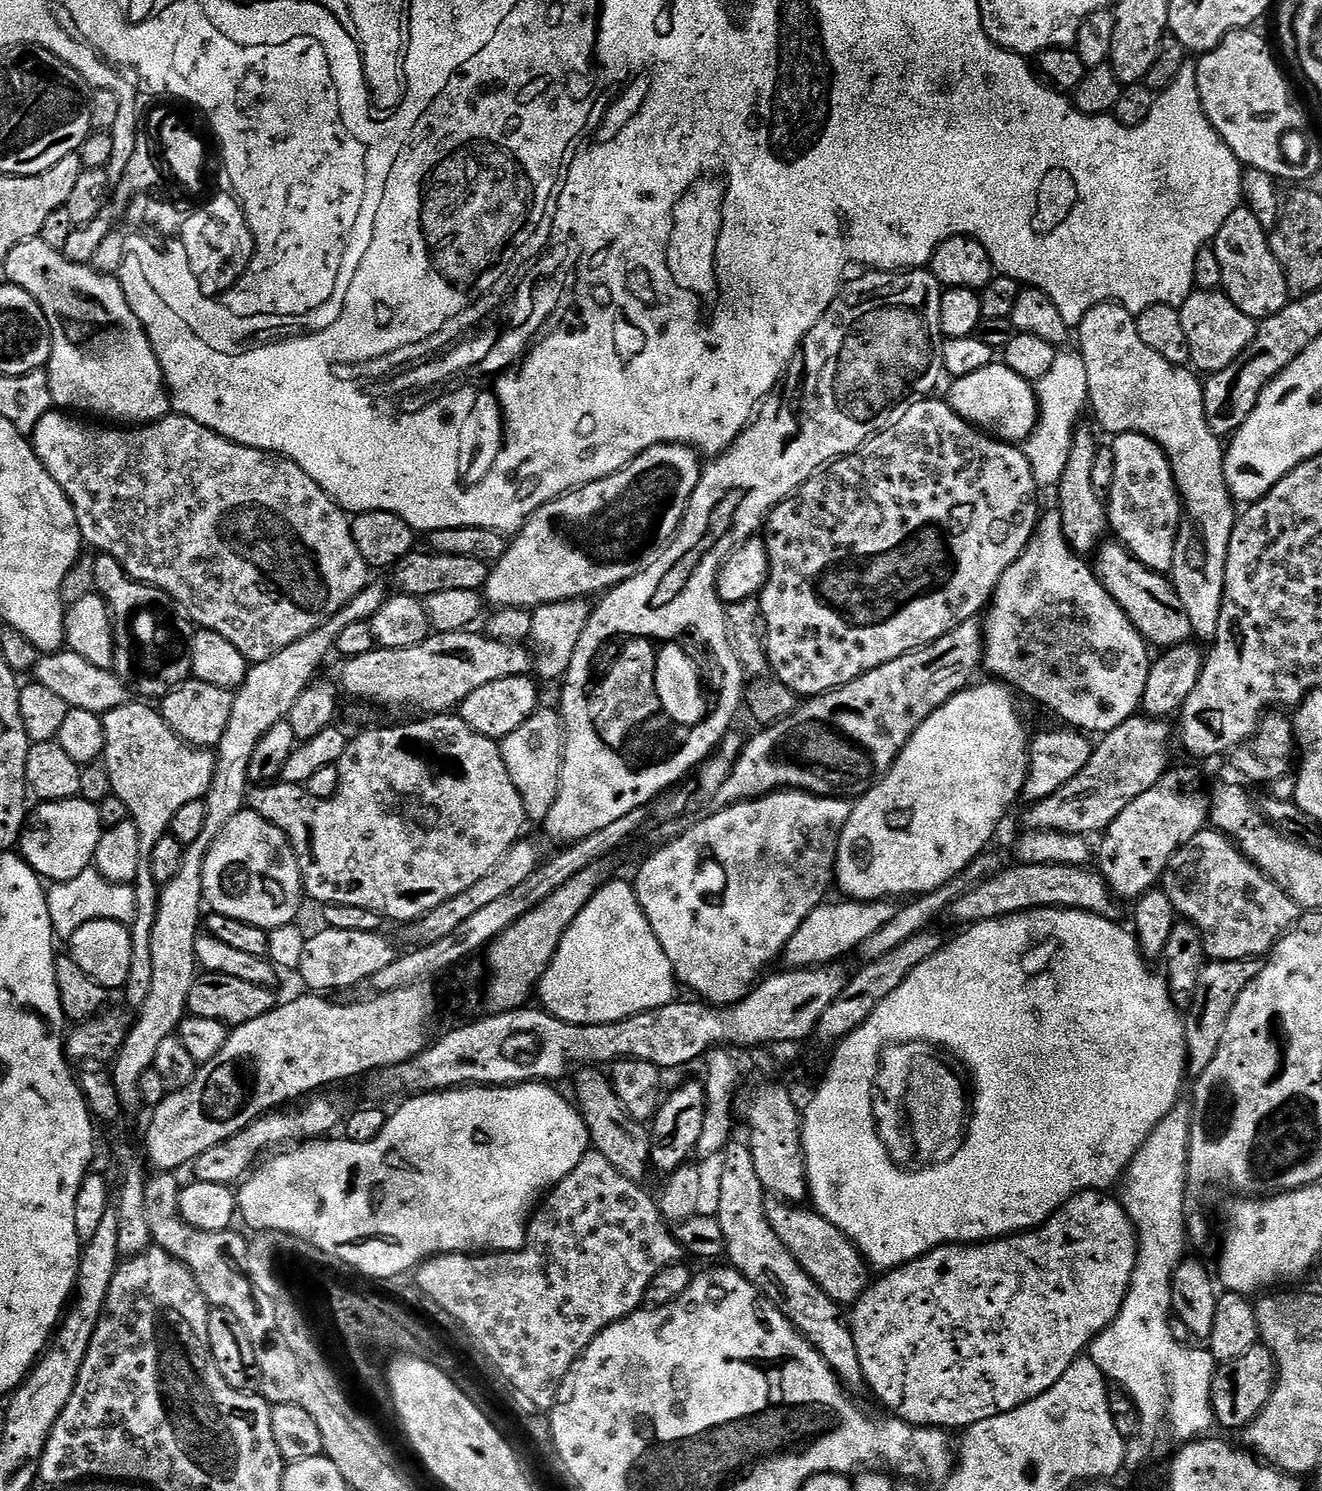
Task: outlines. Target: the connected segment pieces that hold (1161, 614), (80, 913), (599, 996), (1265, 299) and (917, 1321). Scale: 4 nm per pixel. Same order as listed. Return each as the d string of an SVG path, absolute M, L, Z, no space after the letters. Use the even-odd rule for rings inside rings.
M1112 538L1100 545L1094 553L1094 571L1100 585L1122 606L1140 635L1156 650L1167 650L1193 639L1190 617L1182 607L1182 598L1174 590L1171 579L1163 572L1155 572L1130 554L1119 540Z
M90 866L86 870L82 870L82 874L78 874L78 878L70 878L53 883L47 889L48 909L50 910L50 918L52 919L52 930L57 937L71 938L74 930L78 930L78 926L82 926L91 920L113 920L119 924L131 925L133 918L136 916L136 889L132 884L115 884L106 878L102 878L102 874L96 867Z
M612 878L596 891L594 898L590 898L590 902L586 902L582 914L578 914L578 918L574 918L574 922L566 930L566 934L554 954L552 965L544 971L544 976L539 982L538 1000L540 996L541 1001L539 1000L539 1003L545 1012L549 1012L551 1016L557 1016L560 1020L565 1020L567 1024L609 1024L610 1022L625 1020L631 1016L637 1016L643 1012L649 1012L655 1008L661 1008L673 1003L677 999L676 988L678 989L676 970L673 968L670 958L666 958L666 950L662 950L662 946L658 942L658 938L654 934L654 930L650 926L646 914L642 910L642 906L636 900L635 887L629 881L627 884L624 880L615 880L615 878Z
M1241 206L1232 211L1230 218L1226 218L1226 222L1222 222L1222 230L1218 230L1214 241L1218 266L1222 266L1220 288L1224 295L1230 298L1230 302L1234 302L1234 306L1238 306L1238 310L1242 310L1242 314L1246 314L1251 320L1257 322L1264 320L1267 316L1278 314L1278 310L1285 308L1290 299L1284 271L1280 269L1280 263L1270 250L1268 238L1269 233L1264 231L1262 222L1258 222L1258 218L1254 218L1254 214L1249 208Z
M1104 1190L1078 1192L1069 1198L1048 1223L1041 1224L1030 1232L1018 1232L1014 1236L1002 1236L998 1240L985 1240L982 1244L944 1244L925 1256L911 1260L902 1268L893 1268L880 1281L869 1283L860 1299L850 1308L850 1327L854 1334L854 1346L858 1346L858 1358L866 1365L866 1384L870 1389L880 1392L880 1400L889 1408L893 1417L902 1419L908 1424L941 1430L963 1430L974 1422L1006 1414L1020 1404L1038 1398L1075 1360L1081 1359L1080 1352L1089 1347L1092 1339L1118 1318L1122 1302L1128 1293L1130 1278L1134 1274L1136 1255L1140 1249L1136 1242L1136 1228L1126 1210L1120 1205L1115 1195Z

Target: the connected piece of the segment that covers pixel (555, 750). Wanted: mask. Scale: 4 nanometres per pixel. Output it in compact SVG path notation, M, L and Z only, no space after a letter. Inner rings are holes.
M541 707L514 734L499 741L500 753L510 770L516 792L520 795L520 804L529 821L542 822L550 814L556 795L560 789L560 771L564 761L564 717L555 707Z

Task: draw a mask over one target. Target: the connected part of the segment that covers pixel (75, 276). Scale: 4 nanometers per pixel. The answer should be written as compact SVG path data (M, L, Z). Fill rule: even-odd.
M33 238L18 242L2 262L8 275L5 276L7 283L26 290L26 294L38 302L42 314L46 314L46 322L52 331L51 358L46 371L53 405L76 414L93 412L96 416L105 416L108 419L105 421L127 422L132 426L151 424L153 420L169 415L170 393L164 382L164 371L142 322L132 312L119 279L115 275L97 273L91 263L75 264L64 255L61 249L51 248L39 238Z

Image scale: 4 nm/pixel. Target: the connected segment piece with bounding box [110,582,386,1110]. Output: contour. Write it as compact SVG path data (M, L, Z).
M376 582L368 583L346 607L338 610L338 614L334 614L325 624L318 626L318 630L298 638L298 642L286 646L286 650L278 650L278 654L274 654L257 664L252 664L244 681L240 683L239 688L235 689L234 710L230 710L230 723L226 726L226 734L222 734L222 742L217 744L214 749L216 769L214 770L214 778L210 782L208 794L203 799L206 808L204 833L193 844L189 844L183 849L178 861L180 869L172 877L169 875L167 877L167 880L169 879L168 885L165 883L160 889L154 938L150 938L150 955L154 957L154 978L152 978L150 986L150 998L146 998L146 1002L138 1010L140 1021L137 1024L135 1021L129 1027L126 1042L120 1047L119 1052L116 1053L116 1059L111 1061L110 1064L110 1075L114 1086L118 1090L121 1109L128 1110L128 1108L141 1107L140 1083L142 1082L142 1074L146 1074L146 1070L150 1070L155 1065L158 1046L162 1046L162 1042L166 1042L166 1038L177 1035L180 1023L185 1016L189 1015L190 986L194 986L198 975L196 939L202 932L200 907L203 909L206 904L204 899L204 863L206 862L206 854L208 853L208 847L212 845L213 838L223 830L226 822L230 822L230 818L234 818L234 814L245 811L250 791L248 767L250 766L250 757L254 755L254 746L258 746L262 734L266 734L266 730L270 730L270 726L274 726L280 720L288 719L290 706L294 706L294 702L298 702L298 694L302 694L302 690L306 690L308 685L317 679L319 672L316 671L323 666L324 659L328 655L333 655L342 630L346 630L346 626L354 626L354 622L371 621L372 616L378 614L378 610L384 604L385 599L386 591L384 592L382 585L376 584Z

